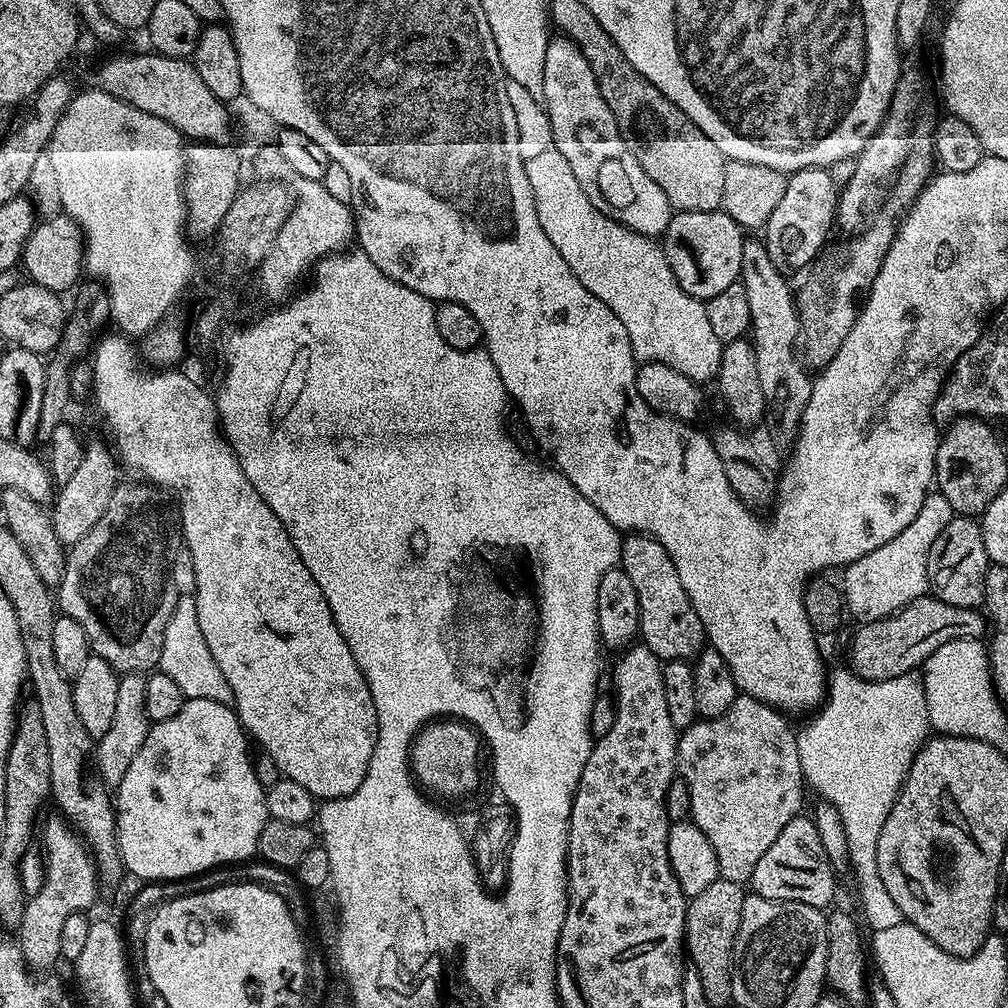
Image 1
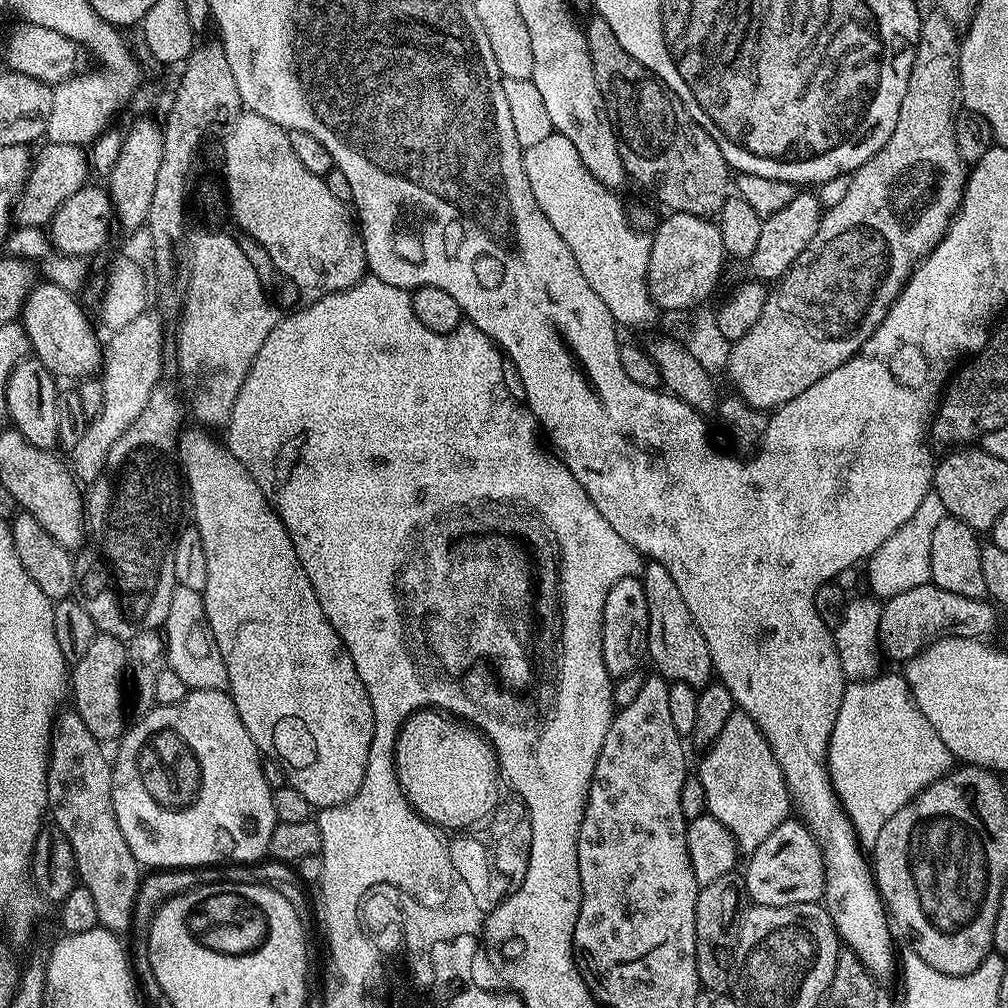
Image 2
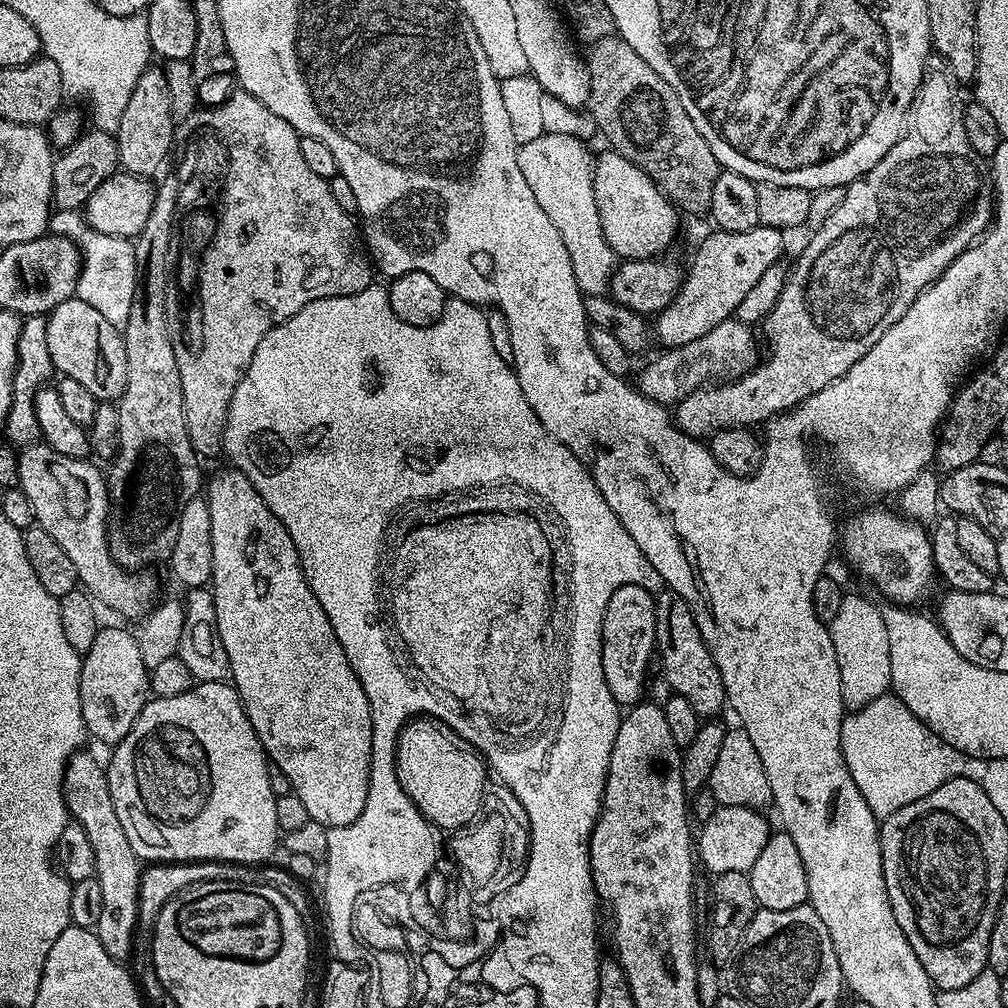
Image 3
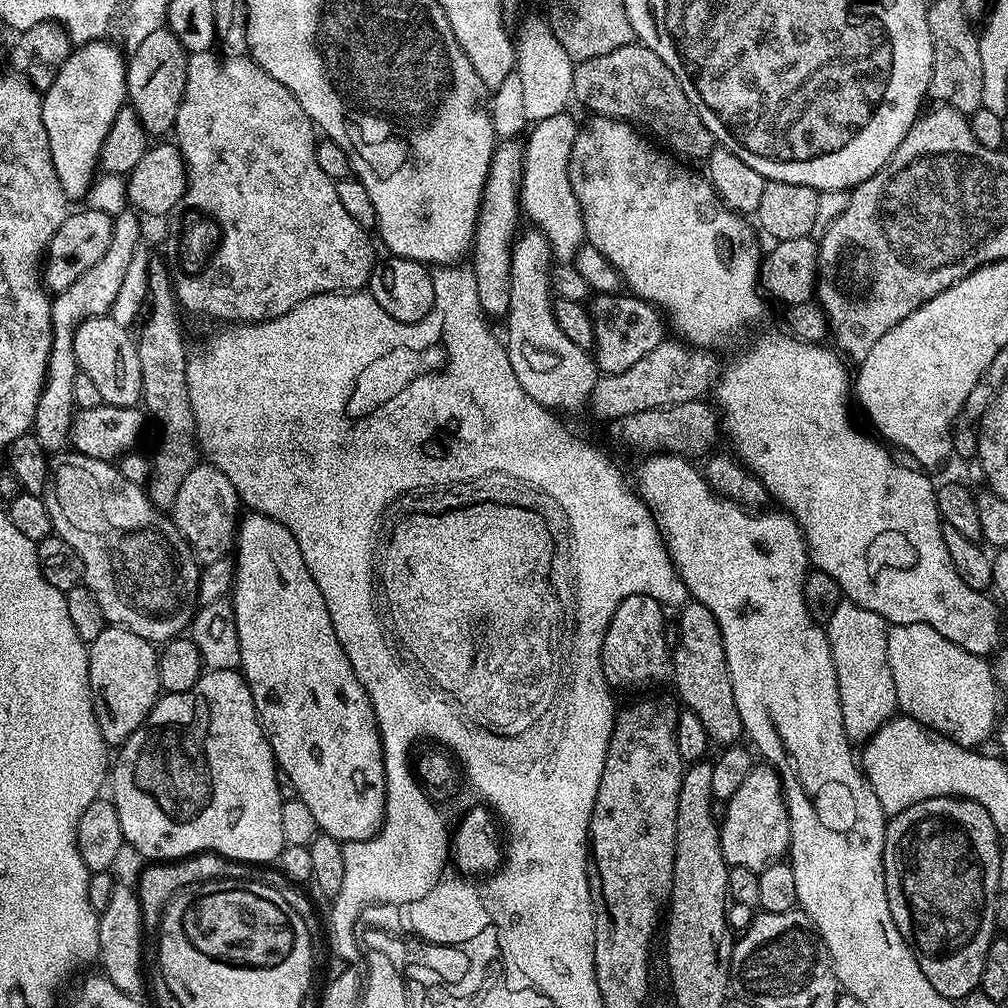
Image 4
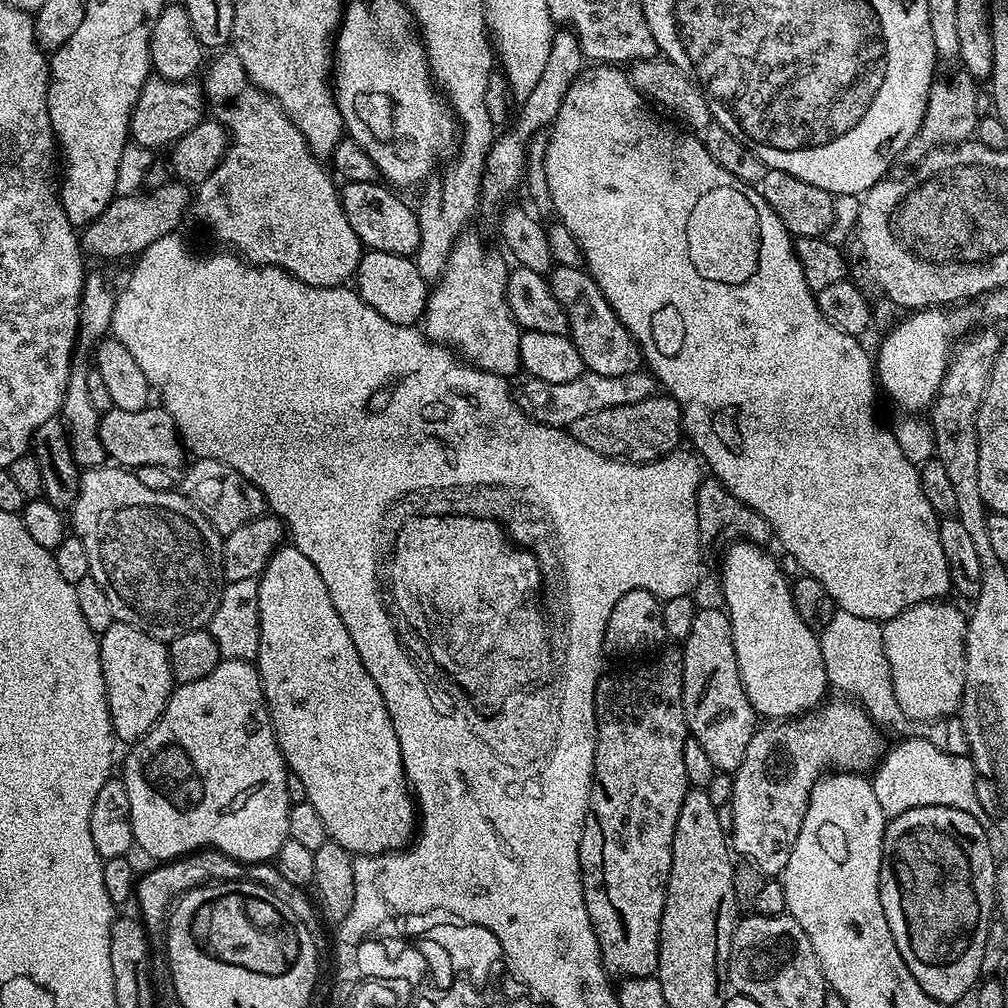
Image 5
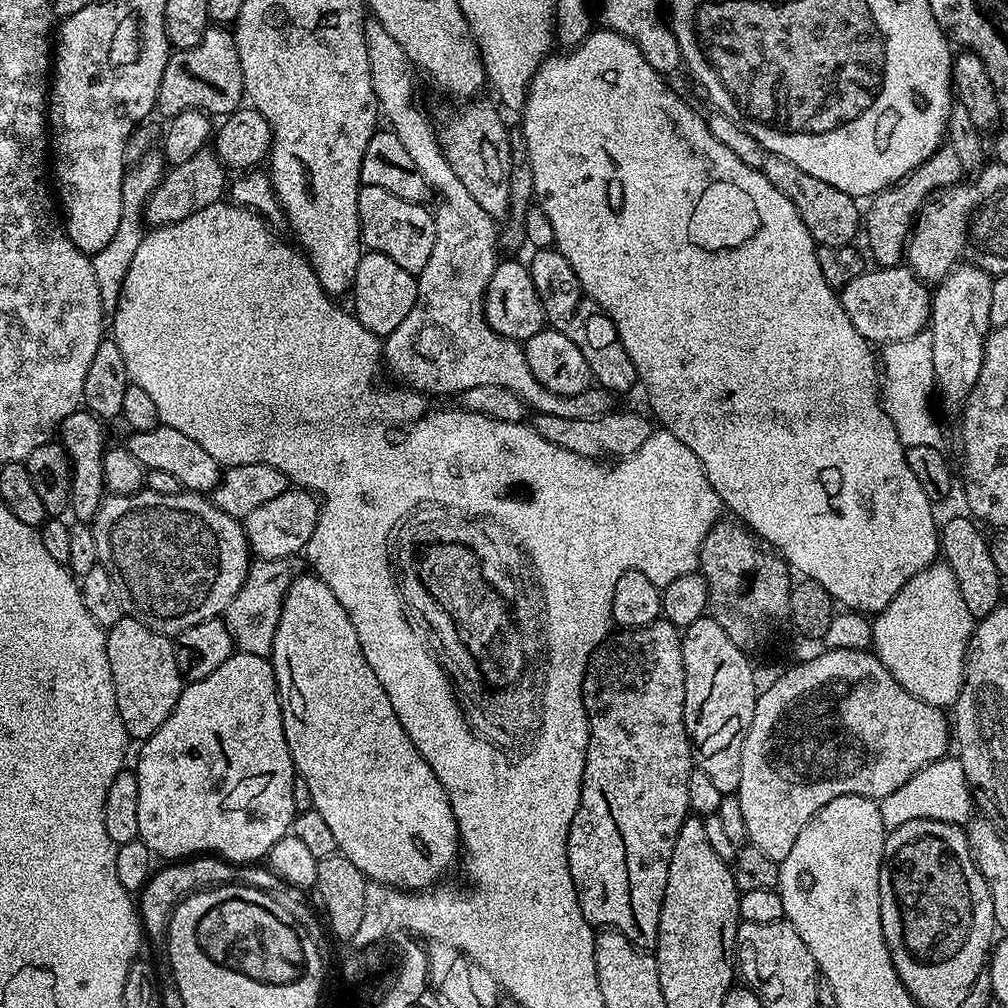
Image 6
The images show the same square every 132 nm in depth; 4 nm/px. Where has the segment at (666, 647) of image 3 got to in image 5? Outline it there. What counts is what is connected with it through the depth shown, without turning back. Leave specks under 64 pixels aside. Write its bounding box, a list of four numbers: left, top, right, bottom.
[682,607,758,774]

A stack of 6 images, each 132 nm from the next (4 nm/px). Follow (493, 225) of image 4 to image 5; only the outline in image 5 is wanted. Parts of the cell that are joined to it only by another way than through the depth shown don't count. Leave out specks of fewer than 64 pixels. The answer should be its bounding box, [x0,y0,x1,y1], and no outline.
[480,27,585,209]

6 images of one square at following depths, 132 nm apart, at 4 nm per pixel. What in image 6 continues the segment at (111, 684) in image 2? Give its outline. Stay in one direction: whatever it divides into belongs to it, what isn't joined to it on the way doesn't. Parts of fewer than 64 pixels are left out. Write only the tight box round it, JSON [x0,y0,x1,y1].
[106,618,185,741]

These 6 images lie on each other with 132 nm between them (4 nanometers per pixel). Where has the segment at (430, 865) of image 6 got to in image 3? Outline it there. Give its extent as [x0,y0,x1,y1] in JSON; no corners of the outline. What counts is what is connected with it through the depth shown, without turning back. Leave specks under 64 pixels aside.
[206,467,372,828]

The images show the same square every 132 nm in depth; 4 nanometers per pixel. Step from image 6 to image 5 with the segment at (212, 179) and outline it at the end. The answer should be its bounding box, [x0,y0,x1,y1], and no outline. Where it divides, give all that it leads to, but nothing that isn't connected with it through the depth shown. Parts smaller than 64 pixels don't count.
[78,182,192,260]

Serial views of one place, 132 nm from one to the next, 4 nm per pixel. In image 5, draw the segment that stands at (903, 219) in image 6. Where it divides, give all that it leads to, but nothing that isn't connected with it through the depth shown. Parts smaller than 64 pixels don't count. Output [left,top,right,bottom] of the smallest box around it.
[904,70,982,162]

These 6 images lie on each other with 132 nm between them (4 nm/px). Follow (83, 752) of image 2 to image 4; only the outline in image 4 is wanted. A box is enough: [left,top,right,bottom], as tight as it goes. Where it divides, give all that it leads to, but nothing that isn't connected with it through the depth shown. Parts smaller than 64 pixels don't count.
[98,886,144,997]

